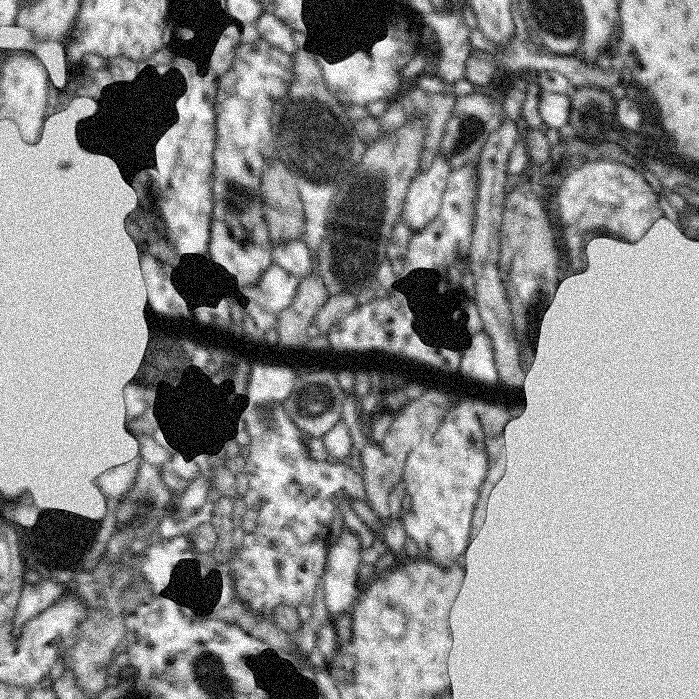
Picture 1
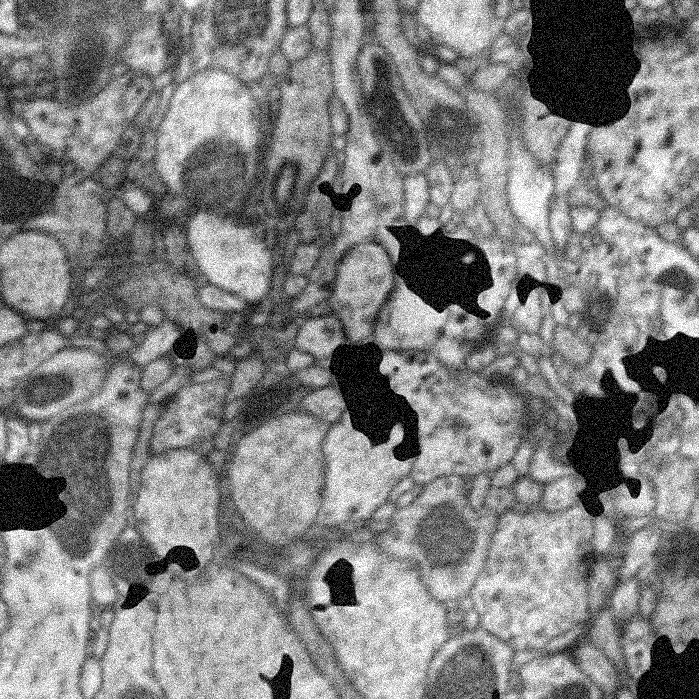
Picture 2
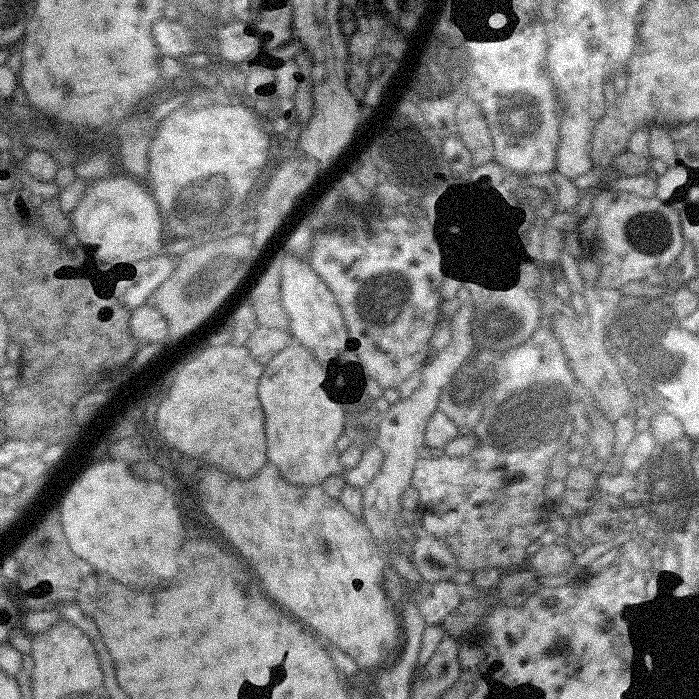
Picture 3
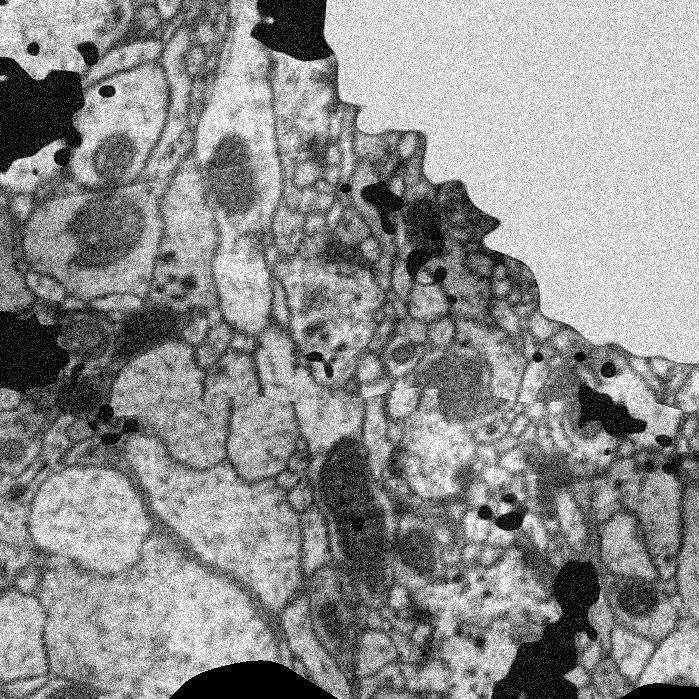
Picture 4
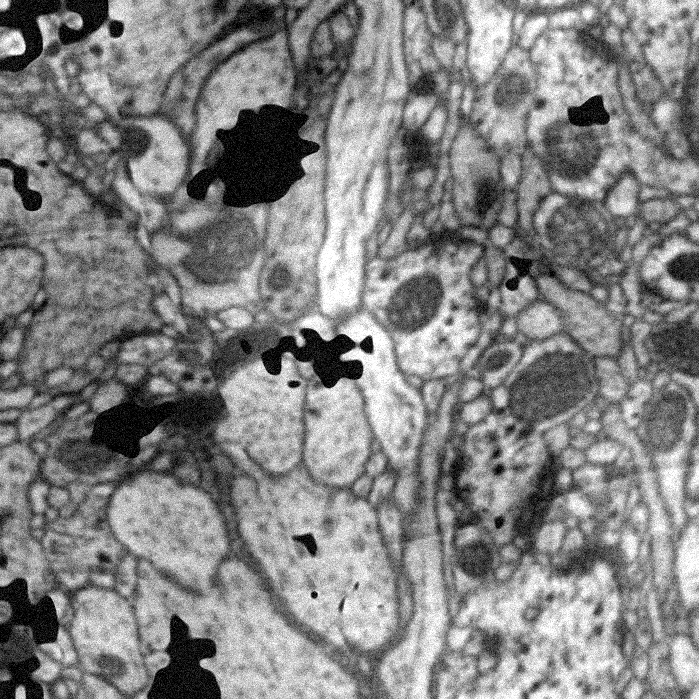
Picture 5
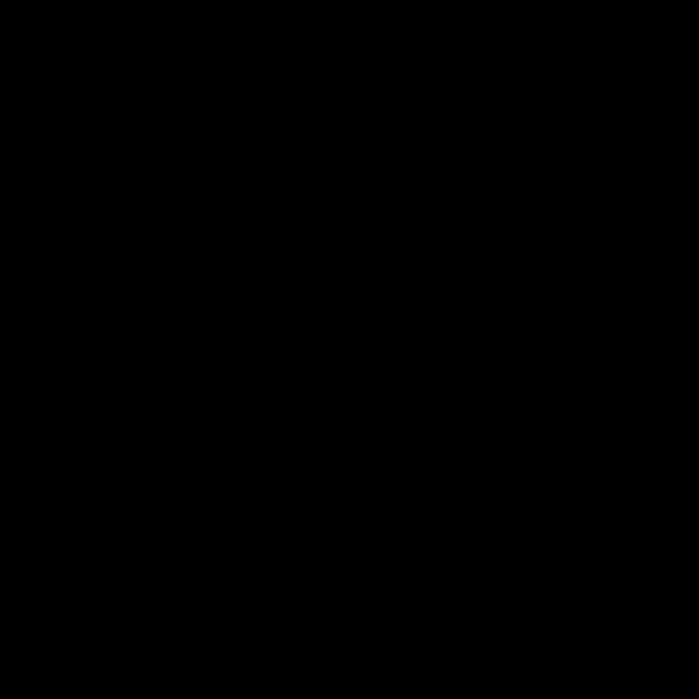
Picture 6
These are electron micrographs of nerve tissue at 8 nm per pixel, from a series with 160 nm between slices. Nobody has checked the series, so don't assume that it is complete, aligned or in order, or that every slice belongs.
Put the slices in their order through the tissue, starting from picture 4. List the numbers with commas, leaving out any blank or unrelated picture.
4, 5, 3, 1, 2

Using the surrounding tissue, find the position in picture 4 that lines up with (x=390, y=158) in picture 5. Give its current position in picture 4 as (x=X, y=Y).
(x=273, y=150)

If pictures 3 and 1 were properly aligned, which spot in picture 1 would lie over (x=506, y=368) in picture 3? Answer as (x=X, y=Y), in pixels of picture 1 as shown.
(x=292, y=376)

